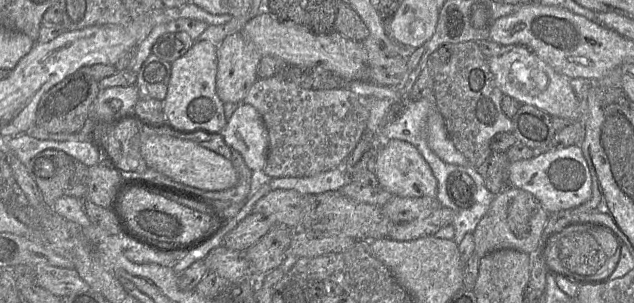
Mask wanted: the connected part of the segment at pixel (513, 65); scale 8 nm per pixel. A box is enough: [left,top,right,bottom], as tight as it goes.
[487,47,580,122]

